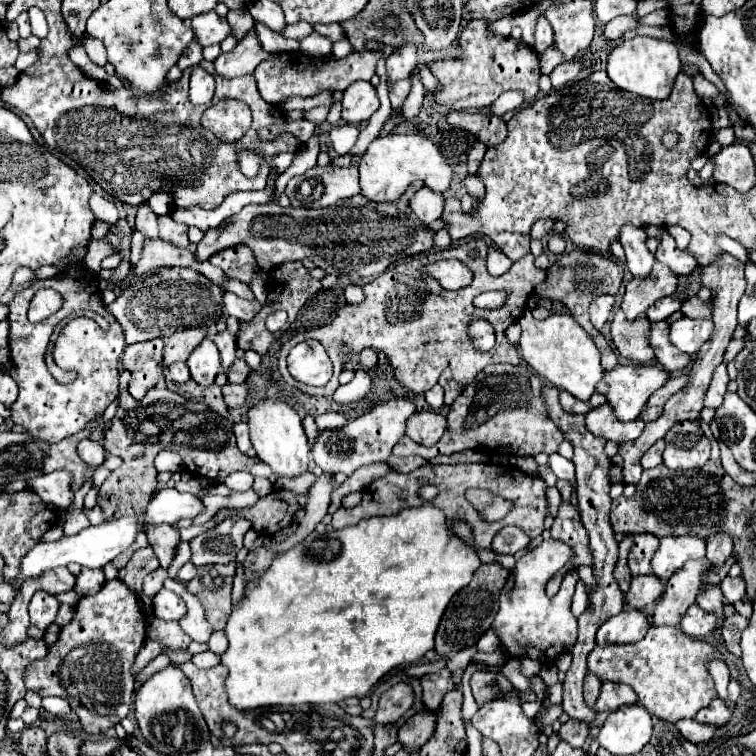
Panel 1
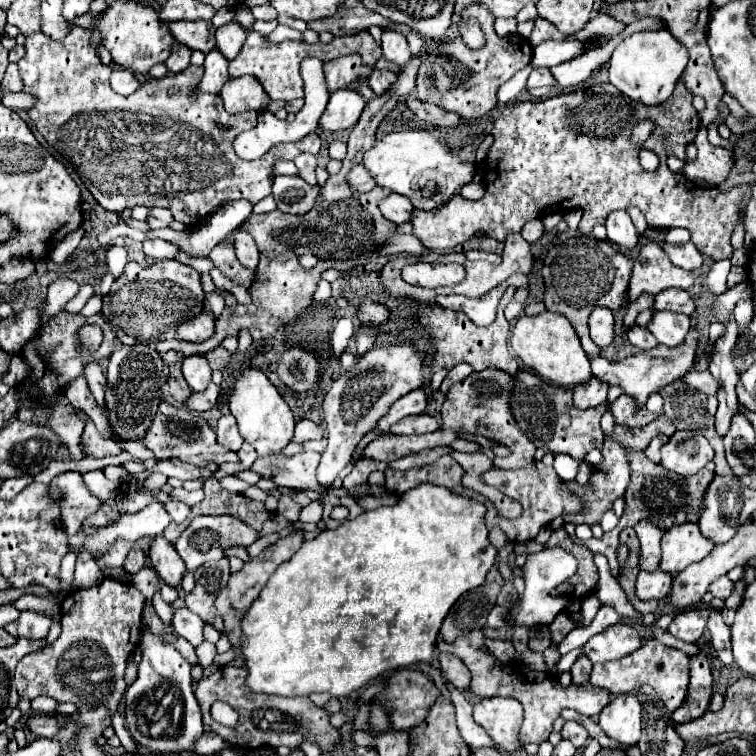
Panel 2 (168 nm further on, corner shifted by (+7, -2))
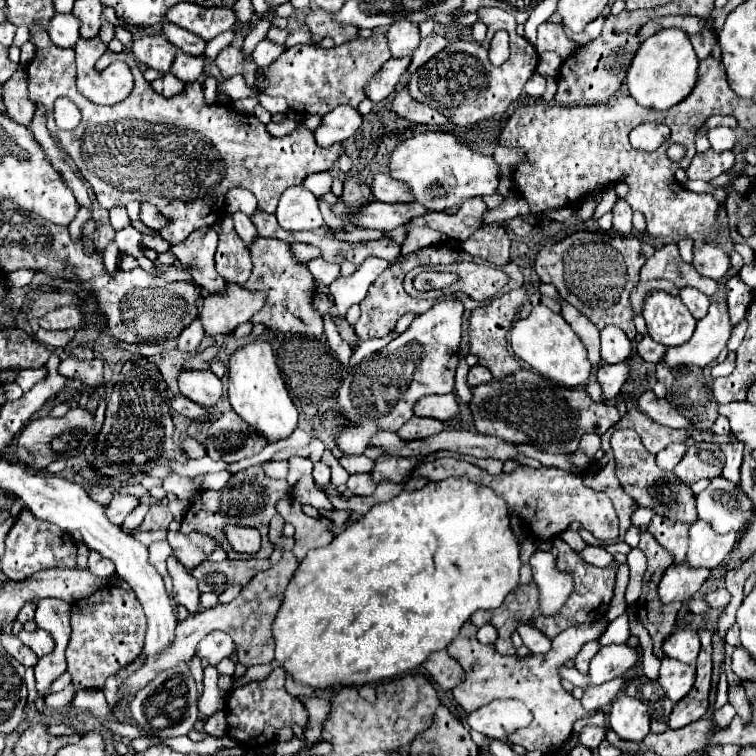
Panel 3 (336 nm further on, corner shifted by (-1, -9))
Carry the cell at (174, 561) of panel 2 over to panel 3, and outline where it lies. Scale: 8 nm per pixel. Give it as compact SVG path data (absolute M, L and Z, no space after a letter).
M171 555L167 559L169 575L173 579L173 599L175 603L181 603L189 609L189 613L199 613L199 589L197 579L191 575L189 569L185 569L177 559Z

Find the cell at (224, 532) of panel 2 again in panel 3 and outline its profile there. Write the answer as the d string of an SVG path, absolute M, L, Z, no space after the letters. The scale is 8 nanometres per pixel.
M169 531L167 541L173 547L173 555L187 569L193 569L193 567L201 565L203 561L207 561L209 553L213 553L219 547L219 543L211 535L197 533L197 531L193 531L189 535L183 535L179 531Z

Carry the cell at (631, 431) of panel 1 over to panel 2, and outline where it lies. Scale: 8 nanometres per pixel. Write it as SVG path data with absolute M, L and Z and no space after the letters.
M621 396L617 398L609 410L613 412L615 416L615 422L617 424L623 424L627 428L639 428L639 426L645 426L649 422L653 422L659 414L653 414L649 412L647 408L637 408L637 404L633 404L633 400L629 400L629 396Z

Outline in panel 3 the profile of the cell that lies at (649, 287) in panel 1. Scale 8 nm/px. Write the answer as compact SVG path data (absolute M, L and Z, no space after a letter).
M675 243L663 245L647 259L647 263L641 269L641 281L651 281L651 279L667 279L679 289L695 287L709 297L717 291L717 281L693 271L693 267L681 259Z

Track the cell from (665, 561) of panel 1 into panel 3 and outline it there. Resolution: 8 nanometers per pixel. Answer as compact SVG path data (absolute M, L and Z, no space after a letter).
M695 521L689 527L689 547L685 563L687 567L715 569L729 557L735 541L737 533L717 535L705 521Z

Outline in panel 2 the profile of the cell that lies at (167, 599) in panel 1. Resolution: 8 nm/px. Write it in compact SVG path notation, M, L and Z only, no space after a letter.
M189 608L175 610L175 614L173 614L173 626L175 626L177 634L183 636L195 648L205 640L203 638L203 626L205 626L205 622L197 614L189 612Z

